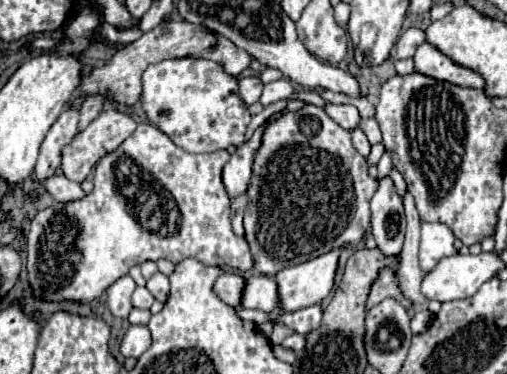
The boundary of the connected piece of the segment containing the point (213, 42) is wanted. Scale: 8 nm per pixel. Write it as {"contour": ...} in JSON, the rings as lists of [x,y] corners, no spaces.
{"contour":[[[170,20],[170,22],[158,24],[154,30],[142,34],[136,42],[120,48],[104,66],[94,68],[88,74],[82,74],[76,92],[80,98],[100,94],[108,102],[116,102],[122,106],[134,106],[136,102],[140,102],[140,96],[142,96],[142,72],[150,64],[162,62],[166,58],[206,58],[206,60],[218,62],[232,76],[244,72],[252,62],[252,58],[242,48],[236,48],[230,40],[226,40],[202,26],[196,26],[196,24],[188,24],[184,20],[178,20],[178,22]]]}

